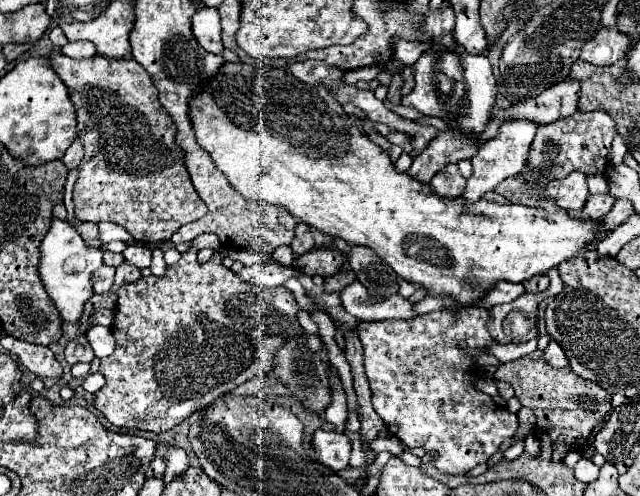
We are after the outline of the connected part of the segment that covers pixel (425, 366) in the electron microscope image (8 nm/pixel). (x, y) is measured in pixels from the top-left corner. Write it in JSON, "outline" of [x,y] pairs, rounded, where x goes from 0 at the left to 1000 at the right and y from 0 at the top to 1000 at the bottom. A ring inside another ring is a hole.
{"outline":[[[727,617],[720,625],[670,629],[645,645],[564,649],[558,657],[570,718],[570,758],[583,790],[583,823],[602,851],[605,867],[630,895],[639,903],[661,903],[664,911],[683,911],[677,935],[698,956],[730,956],[736,944],[758,935],[808,867],[808,839],[792,823],[777,819],[764,794],[742,782],[742,770],[758,762],[752,738],[745,734],[745,718],[777,694],[777,685],[764,673],[761,649],[761,621]],[[720,690],[727,690],[727,702],[717,702]]]}

